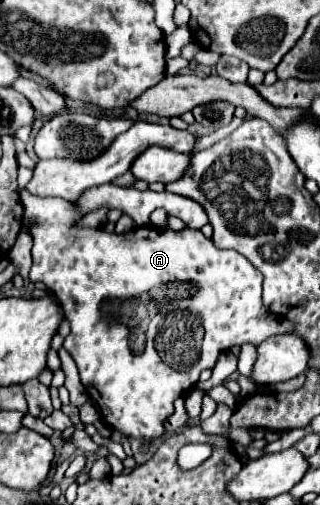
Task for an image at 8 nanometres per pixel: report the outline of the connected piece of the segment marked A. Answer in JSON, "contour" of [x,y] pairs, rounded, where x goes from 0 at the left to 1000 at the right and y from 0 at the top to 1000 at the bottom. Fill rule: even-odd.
{"contour":[[[66,374],[66,398],[78,410],[78,430],[103,430],[116,434],[116,446],[97,453],[103,465],[103,489],[97,495],[100,527],[91,539],[91,552],[100,560],[134,558],[147,568],[159,568],[172,576],[172,584],[191,596],[191,608],[222,640],[222,659],[203,667],[203,691],[222,699],[222,707],[241,719],[247,731],[247,747],[253,747],[253,762],[266,766],[278,790],[291,790],[316,814],[316,826],[353,846],[353,853],[372,853],[397,865],[434,869],[434,873],[478,873],[509,865],[516,857],[516,834],[541,822],[541,794],[553,786],[572,786],[591,770],[609,766],[609,758],[622,754],[622,739],[634,731],[666,731],[678,707],[709,695],[728,683],[753,683],[766,675],[791,675],[797,683],[809,683],[816,675],[828,675],[847,663],[866,659],[903,659],[916,648],[909,640],[888,628],[872,628],[847,620],[822,596],[816,596],[816,560],[822,560],[822,545],[741,497],[728,493],[678,493],[666,485],[659,473],[641,473],[628,457],[603,457],[603,453],[566,453],[566,457],[534,457],[534,453],[503,453],[503,450],[422,450],[397,461],[334,461],[322,450],[284,453],[241,453],[234,438],[247,434],[247,422],[234,418],[222,398],[203,394],[178,394],[178,390],[122,390],[91,382],[84,374]],[[622,663],[653,663],[653,667],[684,667],[684,679],[647,679],[647,675],[616,675]]]}

